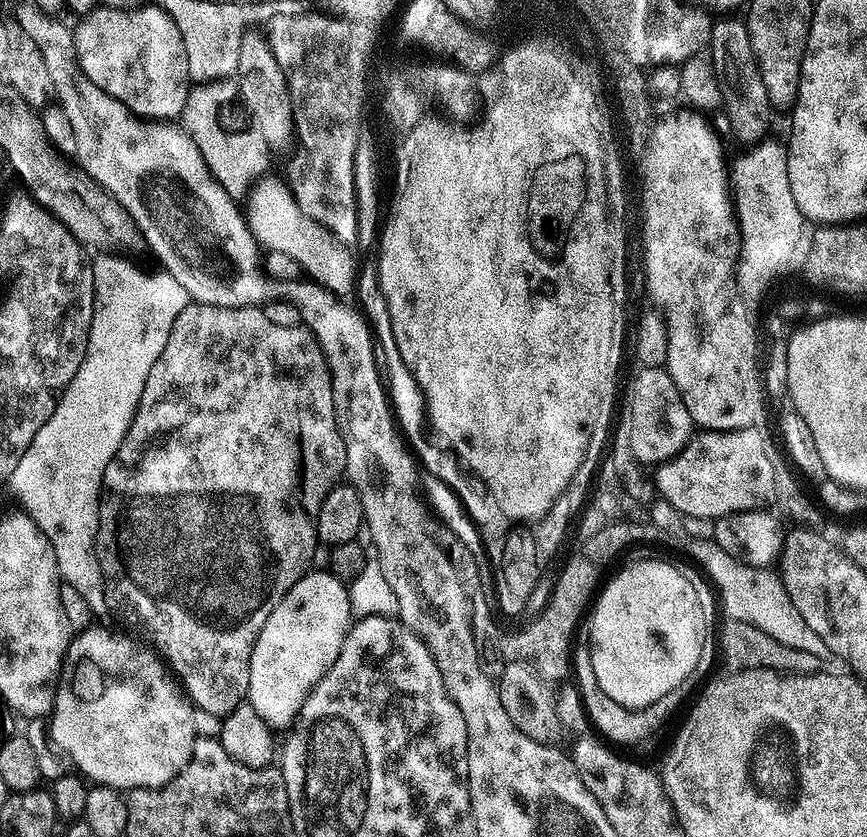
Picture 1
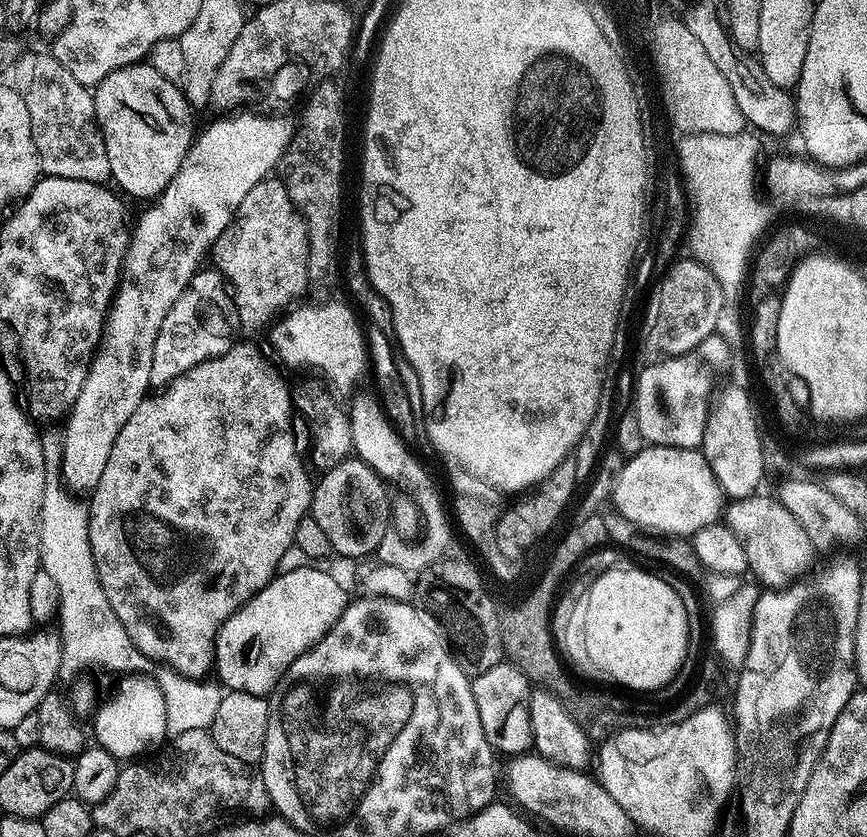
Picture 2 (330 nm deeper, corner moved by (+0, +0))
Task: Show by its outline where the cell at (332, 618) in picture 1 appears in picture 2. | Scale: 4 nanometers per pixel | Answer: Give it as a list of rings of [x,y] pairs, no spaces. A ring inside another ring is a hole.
[[[320,566],[308,567],[312,568],[292,568],[289,572],[281,571],[273,576],[261,592],[224,620],[224,624],[216,632],[214,672],[215,675],[220,675],[219,683],[225,689],[267,697],[290,662],[294,662],[294,658],[320,641],[328,628],[344,613],[344,607],[350,603],[350,596],[344,593],[343,586],[330,573],[323,572]]]

